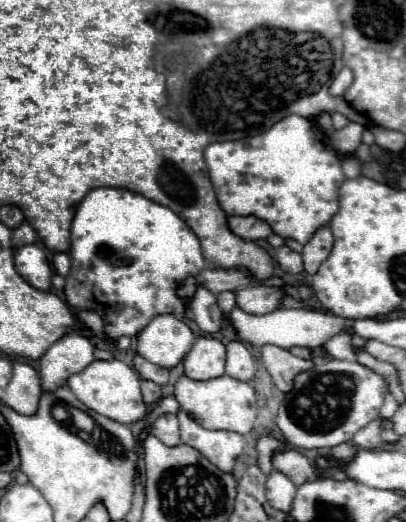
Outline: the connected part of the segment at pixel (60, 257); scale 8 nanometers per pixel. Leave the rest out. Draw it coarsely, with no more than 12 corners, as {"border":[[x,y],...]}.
{"border":[[56,252],[52,262],[60,276],[70,270],[70,256]]}

